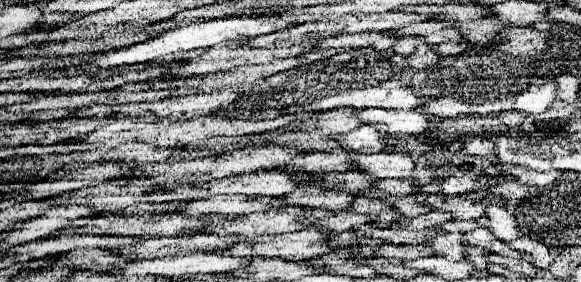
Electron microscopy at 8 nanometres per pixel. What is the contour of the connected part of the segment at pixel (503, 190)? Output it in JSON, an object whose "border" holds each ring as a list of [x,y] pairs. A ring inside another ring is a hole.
{"border":[[[509,177],[509,179],[501,179],[497,185],[493,185],[489,191],[497,197],[503,197],[507,199],[505,207],[511,211],[511,207],[515,207],[517,203],[525,201],[531,195],[531,187],[533,185],[523,185],[519,183],[515,177]]]}

